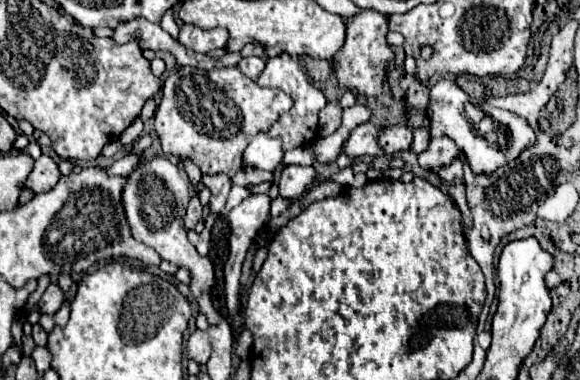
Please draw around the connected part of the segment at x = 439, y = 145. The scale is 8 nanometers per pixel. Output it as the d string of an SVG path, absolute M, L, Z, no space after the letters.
M437 137L431 139L427 151L419 155L419 165L423 169L439 169L443 165L449 165L459 155L459 147L449 137Z

